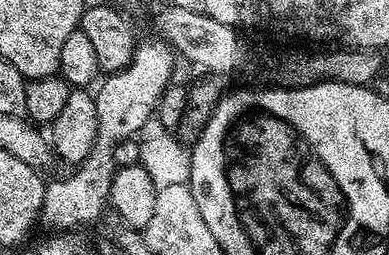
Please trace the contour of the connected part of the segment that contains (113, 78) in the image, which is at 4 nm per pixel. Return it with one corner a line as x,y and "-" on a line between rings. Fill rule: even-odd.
154,38
147,39
144,43
142,40
136,46
131,64
125,69
108,74
98,84
99,91
94,92
97,105
97,141
87,160
78,164
72,170
75,171
72,175
65,179
55,179
52,183
50,180
46,184
39,219
47,227
56,227
56,232
63,233
68,229
75,229
75,226
81,223
95,223
102,217
103,210
108,210
110,187
117,170
114,150
123,139
138,136
152,122
159,98
173,79
173,48
162,38

